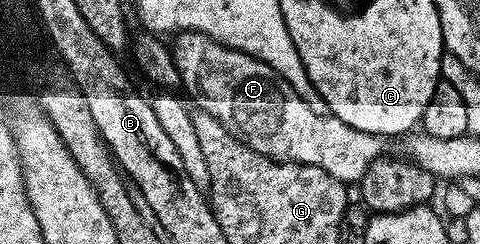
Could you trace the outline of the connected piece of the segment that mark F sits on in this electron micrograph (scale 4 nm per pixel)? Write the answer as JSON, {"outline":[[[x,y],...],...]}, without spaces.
{"outline":[[[182,31],[170,43],[173,61],[181,74],[181,88],[188,90],[187,98],[199,110],[210,113],[238,141],[245,143],[254,153],[262,153],[262,157],[270,157],[279,163],[301,163],[314,165],[318,169],[326,169],[330,177],[342,181],[346,185],[359,184],[360,178],[370,169],[374,160],[385,154],[385,136],[362,133],[342,121],[338,121],[330,113],[321,113],[310,109],[296,90],[281,77],[270,65],[260,59],[236,51],[217,39],[211,39],[200,31]]]}

